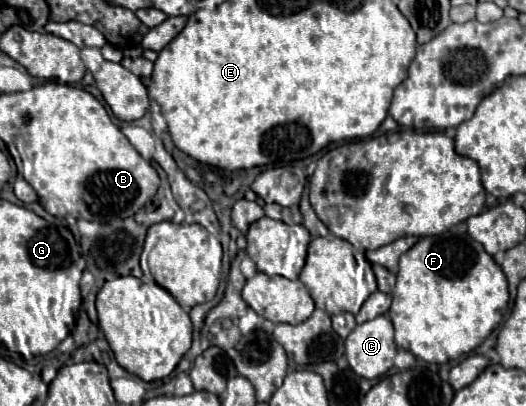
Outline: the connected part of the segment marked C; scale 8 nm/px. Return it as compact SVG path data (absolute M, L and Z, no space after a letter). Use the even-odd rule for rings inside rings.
M379 315L369 323L357 325L345 339L345 355L349 367L365 379L385 375L393 367L397 347L393 341L393 323Z

